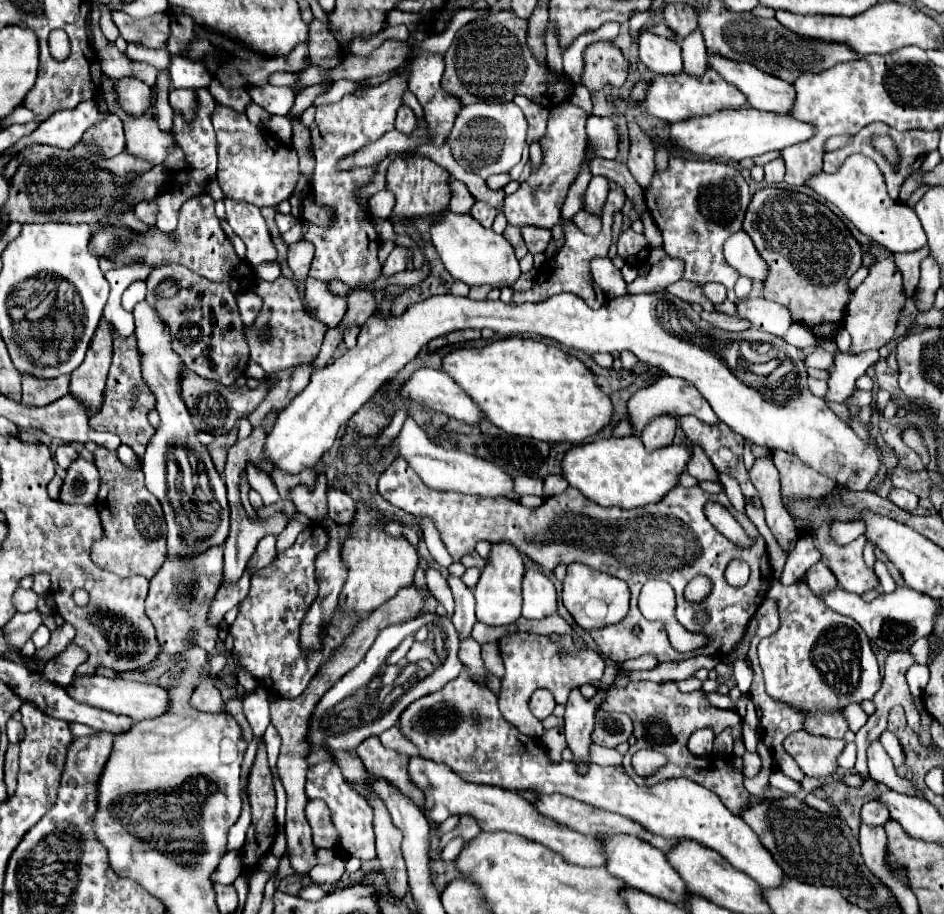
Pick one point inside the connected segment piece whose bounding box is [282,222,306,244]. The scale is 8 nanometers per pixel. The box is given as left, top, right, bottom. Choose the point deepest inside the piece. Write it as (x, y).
(295, 234)

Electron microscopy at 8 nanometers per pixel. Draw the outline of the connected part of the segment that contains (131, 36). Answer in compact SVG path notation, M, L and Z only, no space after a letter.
M114 12L112 20L116 22L126 42L142 42L150 48L164 48L164 42L168 40L168 14L156 14L150 18L136 20L132 16L126 16L124 12Z

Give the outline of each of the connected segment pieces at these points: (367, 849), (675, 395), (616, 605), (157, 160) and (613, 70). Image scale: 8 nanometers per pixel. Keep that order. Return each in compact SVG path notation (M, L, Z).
M322 762L322 764L316 764L316 766L308 768L306 796L308 798L320 798L328 804L328 808L332 812L332 824L338 830L338 846L342 846L342 850L338 850L340 854L354 856L354 858L360 858L360 860L374 860L376 858L372 806L366 802L366 798L362 798L350 786L350 782L342 776L338 764Z
M662 376L656 384L652 386L646 386L646 388L640 388L630 400L628 400L628 418L632 422L632 430L634 430L634 436L640 436L644 426L652 420L652 418L658 418L658 416L686 416L686 414L692 414L696 416L698 420L706 422L706 424L718 424L720 420L716 418L714 410L708 406L708 402L704 402L704 396L700 394L700 390L690 384L688 380L684 378L674 378L674 376Z
M584 564L568 566L568 574L562 588L562 602L582 630L590 632L606 628L610 624L618 624L628 614L628 600L630 600L630 590L624 580L596 572Z
M120 112L120 120L126 134L126 152L136 158L144 158L152 166L162 164L178 146L176 134L160 128L144 128L144 116L128 116Z
M596 42L584 52L586 68L579 84L586 84L590 92L602 90L606 84L622 86L628 76L628 62L612 42Z

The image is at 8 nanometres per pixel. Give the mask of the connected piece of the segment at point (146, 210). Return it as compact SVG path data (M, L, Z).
M144 200L144 202L138 202L134 210L136 210L136 216L138 216L144 224L150 224L150 226L154 226L154 224L156 224L158 204L156 204L154 200Z

